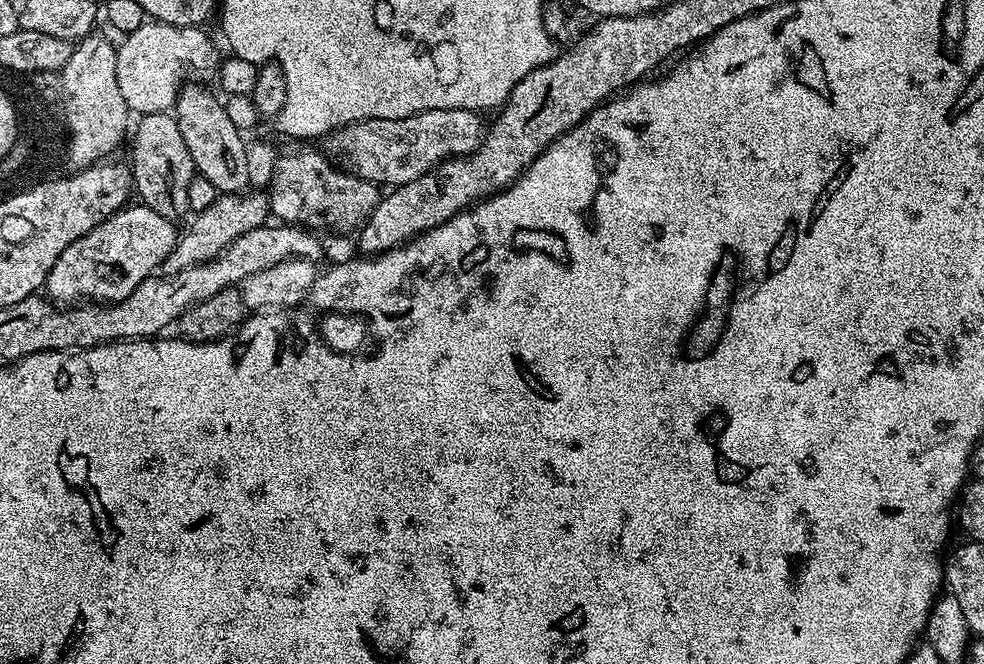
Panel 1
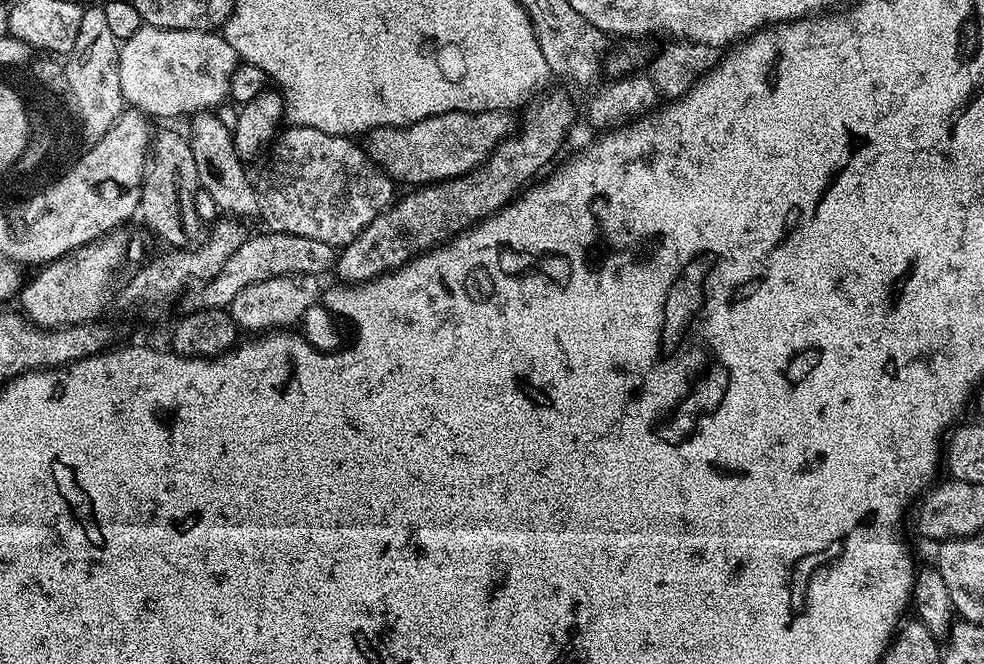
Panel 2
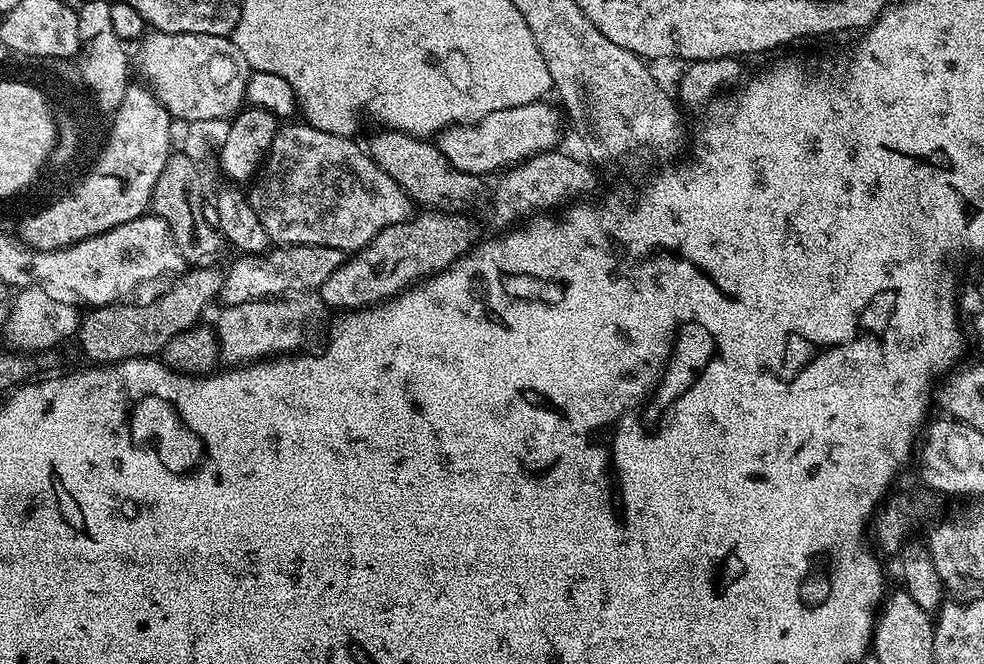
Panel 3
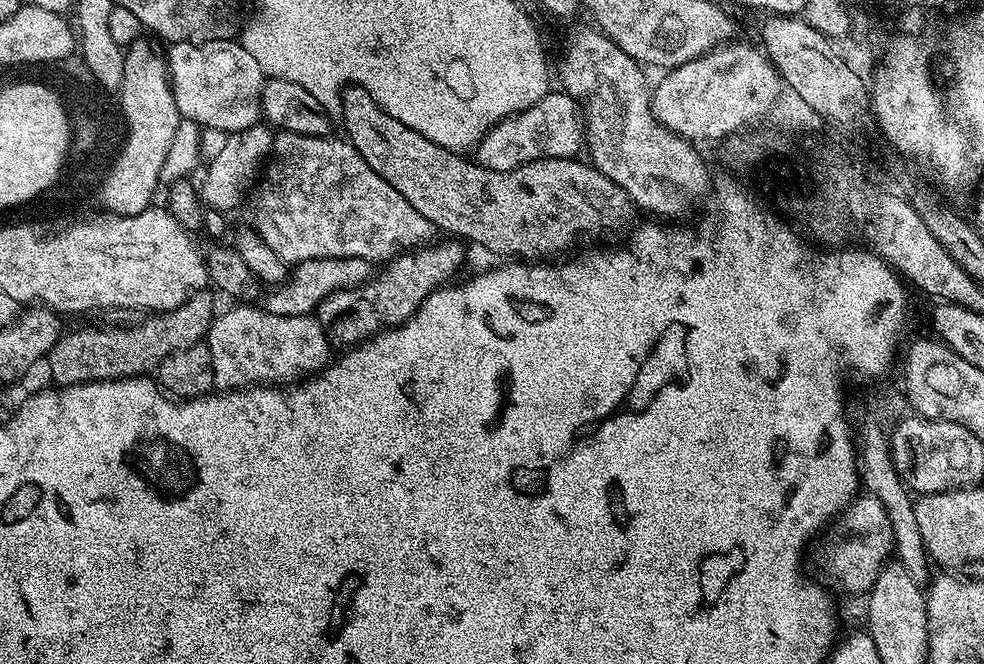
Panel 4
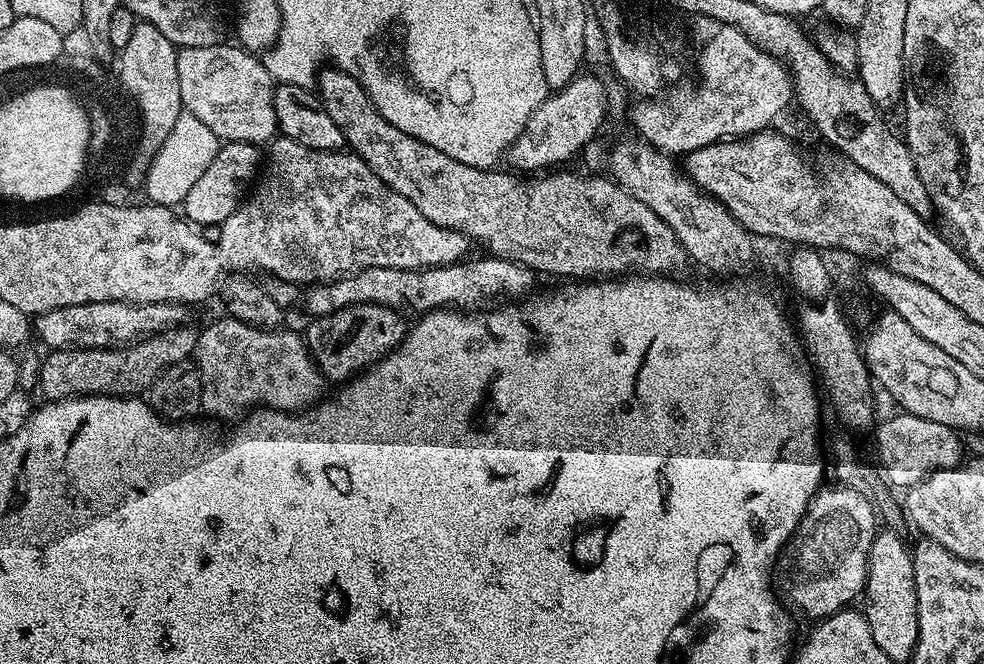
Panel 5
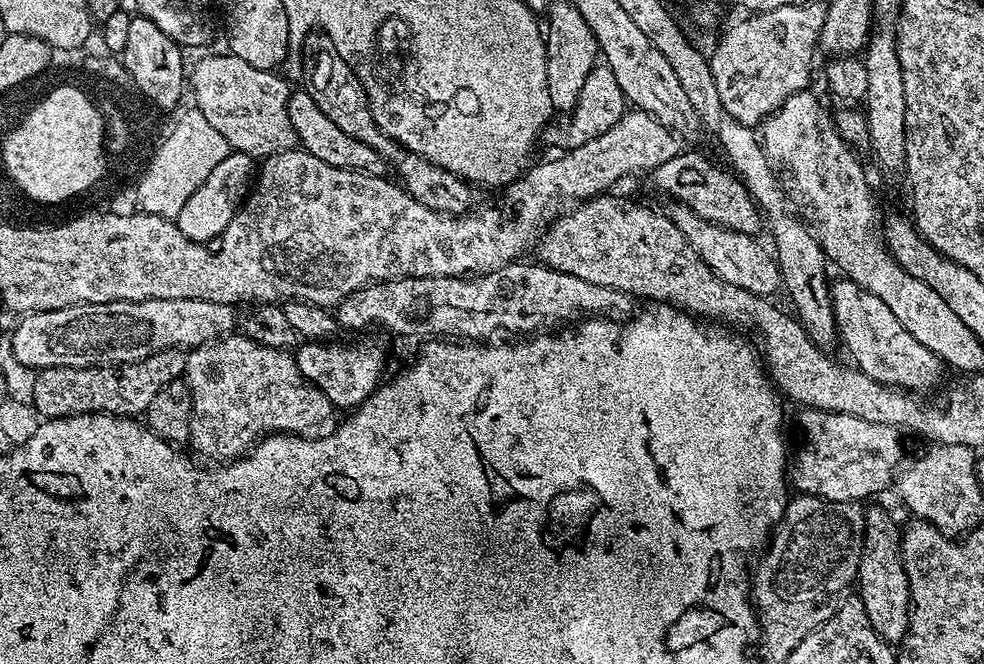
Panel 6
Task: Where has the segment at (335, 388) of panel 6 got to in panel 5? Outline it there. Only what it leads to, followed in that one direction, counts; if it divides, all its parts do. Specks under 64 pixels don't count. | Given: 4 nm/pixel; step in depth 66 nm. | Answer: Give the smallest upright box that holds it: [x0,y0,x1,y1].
[306,304,406,382]

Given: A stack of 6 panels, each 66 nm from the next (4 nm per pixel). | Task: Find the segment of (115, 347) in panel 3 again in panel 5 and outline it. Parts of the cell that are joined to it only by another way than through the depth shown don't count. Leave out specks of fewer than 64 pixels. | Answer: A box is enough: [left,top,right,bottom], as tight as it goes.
[38,327,198,401]

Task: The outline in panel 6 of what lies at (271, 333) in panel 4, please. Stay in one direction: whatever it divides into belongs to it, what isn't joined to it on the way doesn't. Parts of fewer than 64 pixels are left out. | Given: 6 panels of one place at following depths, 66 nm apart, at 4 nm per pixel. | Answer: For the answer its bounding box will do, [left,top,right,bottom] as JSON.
[186,334,334,462]

